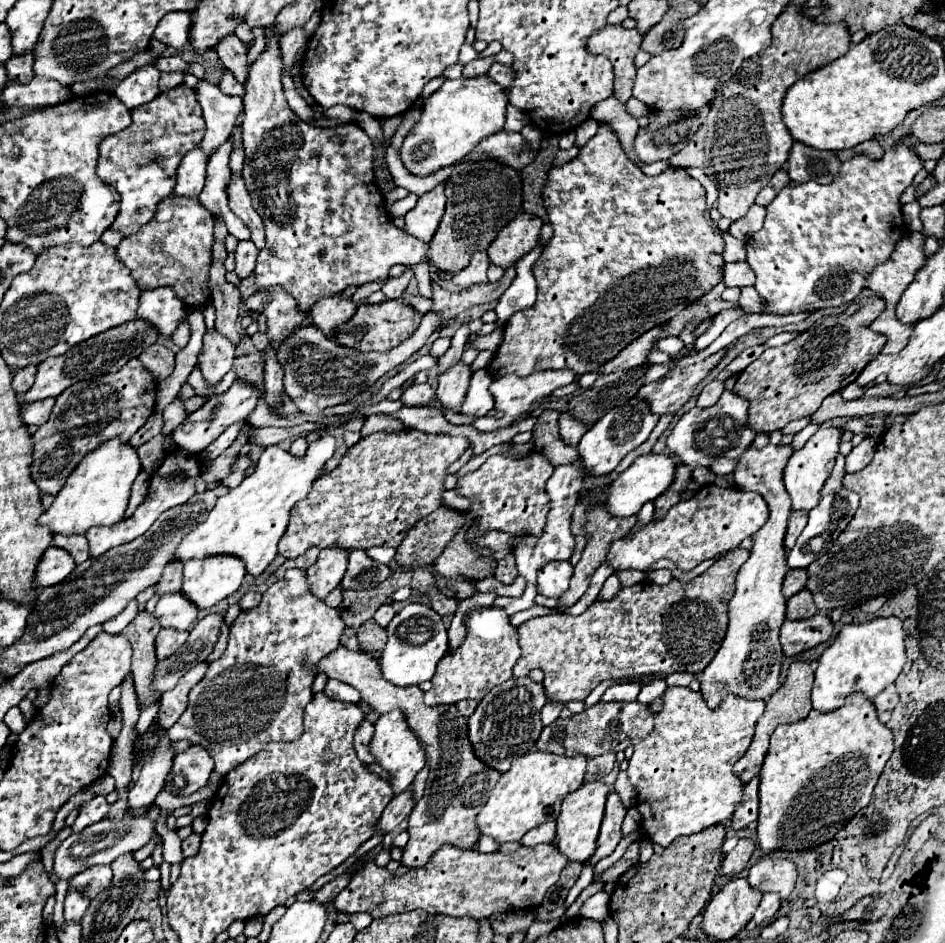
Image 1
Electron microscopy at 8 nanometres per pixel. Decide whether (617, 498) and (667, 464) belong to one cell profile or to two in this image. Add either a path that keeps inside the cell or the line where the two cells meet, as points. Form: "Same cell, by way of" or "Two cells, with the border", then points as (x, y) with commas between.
Same cell, by way of (644, 481)

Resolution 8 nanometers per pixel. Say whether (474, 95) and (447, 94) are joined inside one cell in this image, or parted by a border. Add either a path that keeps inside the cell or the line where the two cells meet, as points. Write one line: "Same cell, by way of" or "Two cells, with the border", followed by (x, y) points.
Same cell, by way of (460, 100)

